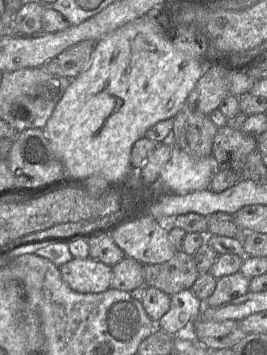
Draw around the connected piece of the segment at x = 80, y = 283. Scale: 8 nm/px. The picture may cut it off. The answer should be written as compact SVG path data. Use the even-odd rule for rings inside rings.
M90 257L73 258L59 270L66 284L78 293L102 293L111 288L112 266Z

